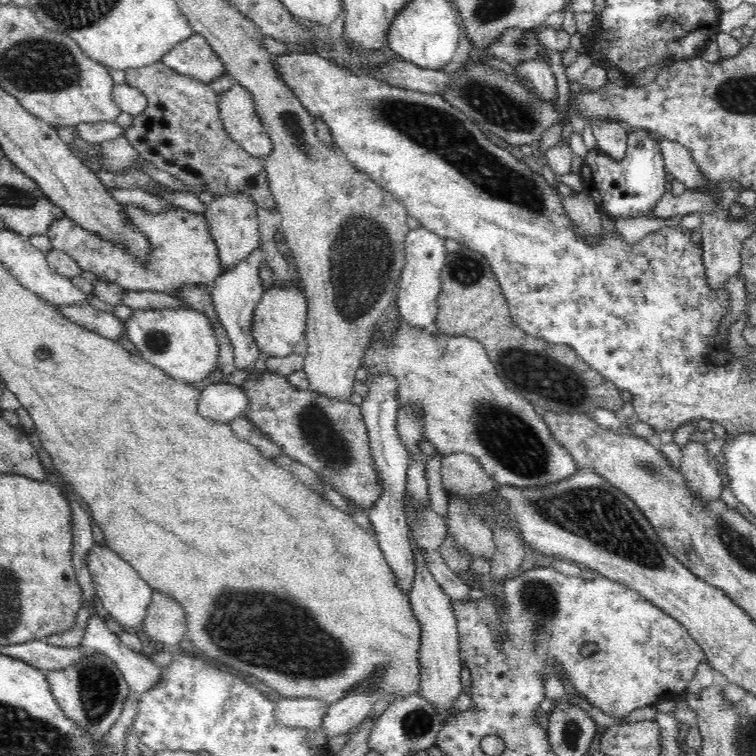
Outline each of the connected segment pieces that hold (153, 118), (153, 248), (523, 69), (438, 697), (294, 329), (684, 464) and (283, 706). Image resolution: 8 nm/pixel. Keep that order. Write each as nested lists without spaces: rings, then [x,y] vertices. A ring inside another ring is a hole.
[[[161,60],[140,68],[125,70],[126,83],[144,93],[147,107],[133,118],[133,126],[125,131],[125,138],[138,150],[140,158],[149,161],[154,167],[170,173],[183,185],[190,186],[202,193],[245,194],[255,200],[259,208],[269,210],[274,206],[274,195],[271,193],[264,160],[247,154],[238,144],[234,143],[228,132],[223,129],[218,95],[206,83],[200,82],[185,74],[180,74],[166,66]]]
[[[123,205],[127,222],[135,226],[150,241],[148,260],[139,261],[123,246],[86,231],[68,215],[51,222],[47,236],[53,249],[64,252],[76,261],[83,271],[94,272],[99,280],[113,282],[124,290],[164,292],[176,294],[184,284],[210,284],[223,272],[218,248],[206,220],[205,213],[192,213],[182,207],[169,207],[152,214],[138,205]]]
[[[543,48],[534,60],[518,64],[514,72],[537,90],[543,102],[554,102],[559,97],[557,77],[549,66]]]
[[[408,524],[408,535],[410,535],[410,545],[414,553],[414,563],[416,563],[416,572],[414,572],[414,582],[412,582],[410,603],[414,617],[418,619],[422,627],[422,641],[420,645],[420,684],[421,694],[432,705],[438,713],[442,709],[448,710],[448,716],[454,711],[454,700],[463,693],[460,685],[460,675],[462,662],[460,661],[458,620],[456,614],[452,611],[453,601],[450,596],[442,591],[442,587],[436,582],[436,579],[429,571],[428,565],[422,558],[421,550],[413,544],[413,534]]]
[[[272,286],[262,295],[256,305],[251,326],[251,335],[256,341],[256,346],[267,358],[272,356],[286,356],[294,352],[298,342],[305,338],[307,326],[307,298],[300,286],[279,287]]]
[[[689,440],[681,448],[680,471],[688,481],[688,487],[700,501],[711,501],[722,494],[724,488],[720,464],[708,453],[706,443]]]
[[[281,696],[274,701],[274,717],[279,724],[316,732],[321,730],[322,720],[330,707],[326,701],[316,698],[290,699]]]

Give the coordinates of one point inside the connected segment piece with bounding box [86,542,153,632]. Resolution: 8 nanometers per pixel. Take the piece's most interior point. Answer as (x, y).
(125, 595)

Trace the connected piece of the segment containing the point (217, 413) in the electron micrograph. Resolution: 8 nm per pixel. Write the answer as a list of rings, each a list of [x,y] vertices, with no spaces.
[[[216,383],[206,387],[198,400],[198,413],[206,418],[228,424],[234,418],[244,418],[250,397],[238,386]]]

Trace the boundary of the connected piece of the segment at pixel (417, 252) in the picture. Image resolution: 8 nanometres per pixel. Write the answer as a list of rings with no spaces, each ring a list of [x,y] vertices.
[[[420,227],[409,231],[405,238],[405,264],[398,284],[396,307],[406,324],[430,333],[439,332],[435,323],[438,314],[438,295],[442,281],[440,272],[451,249],[450,242],[430,230]]]

